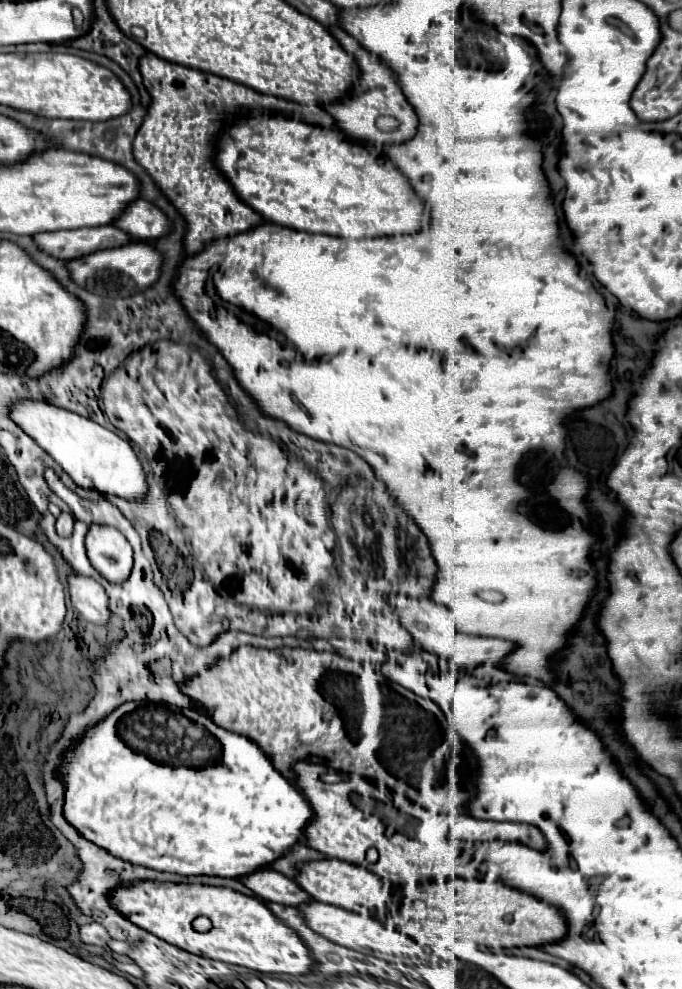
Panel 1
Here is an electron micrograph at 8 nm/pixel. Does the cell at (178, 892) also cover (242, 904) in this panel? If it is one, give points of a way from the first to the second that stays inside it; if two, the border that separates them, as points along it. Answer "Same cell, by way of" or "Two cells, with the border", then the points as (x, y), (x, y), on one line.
Same cell, by way of (207, 891), (225, 903)

